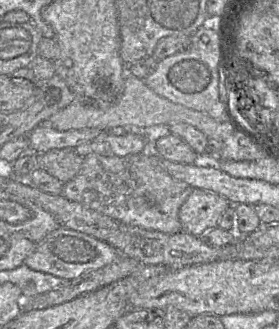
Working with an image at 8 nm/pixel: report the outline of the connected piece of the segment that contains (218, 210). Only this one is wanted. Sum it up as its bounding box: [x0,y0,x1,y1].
[179,189,230,237]

